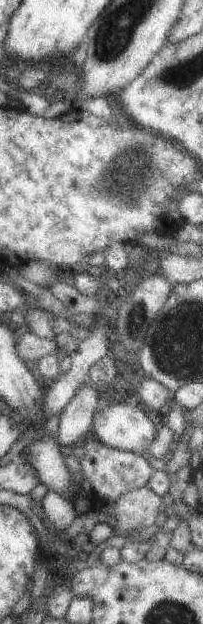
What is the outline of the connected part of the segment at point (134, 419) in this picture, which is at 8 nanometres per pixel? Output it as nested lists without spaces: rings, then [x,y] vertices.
[[[123,400],[123,402],[115,402],[109,408],[97,408],[95,416],[93,416],[93,426],[91,426],[91,434],[103,444],[109,446],[113,450],[123,450],[123,452],[131,452],[137,456],[147,456],[149,446],[157,434],[159,428],[157,418],[153,418],[143,406],[133,404],[131,400]]]

